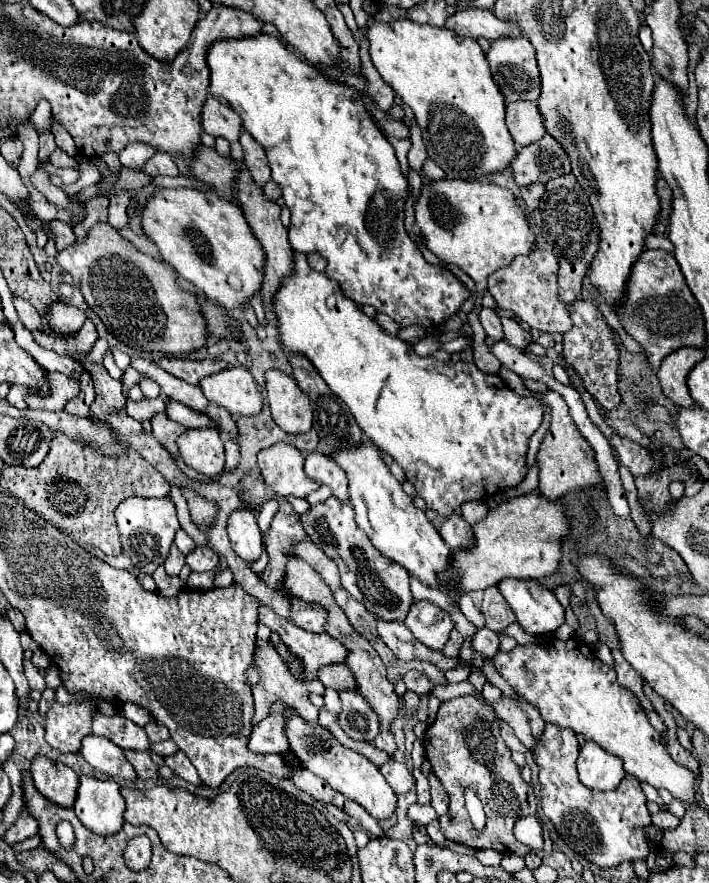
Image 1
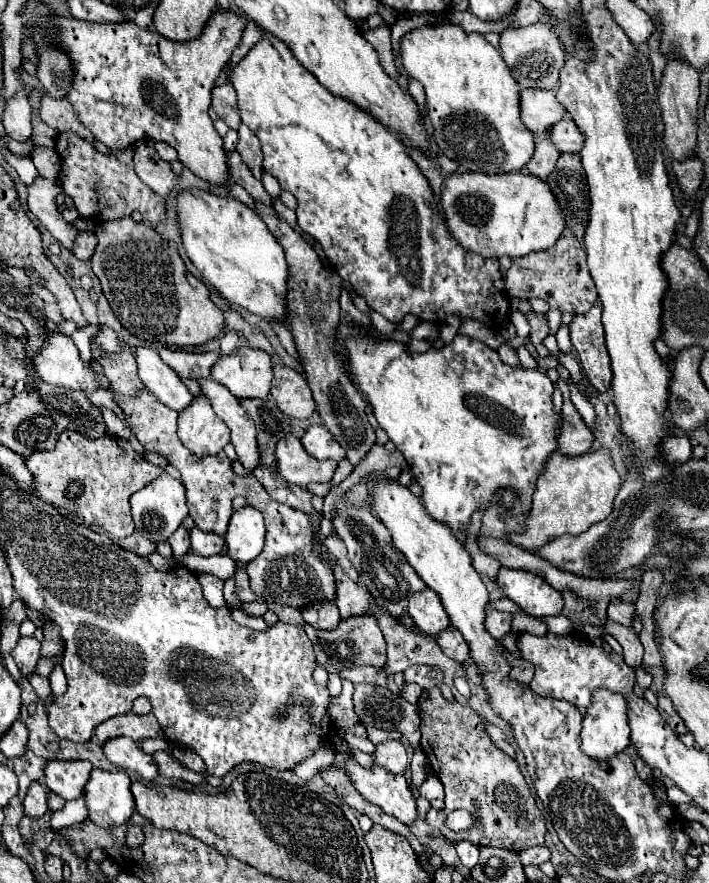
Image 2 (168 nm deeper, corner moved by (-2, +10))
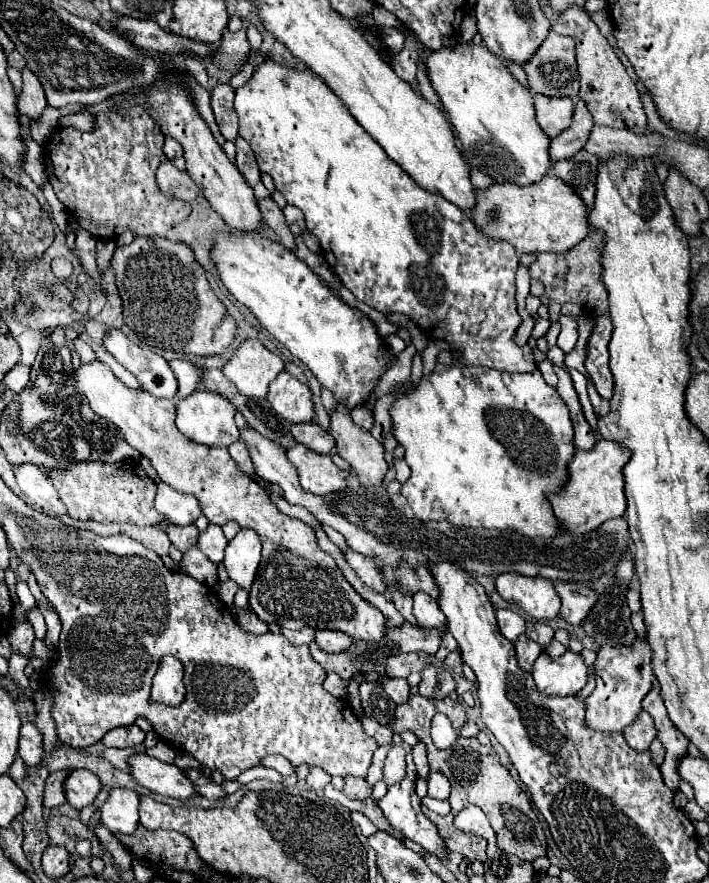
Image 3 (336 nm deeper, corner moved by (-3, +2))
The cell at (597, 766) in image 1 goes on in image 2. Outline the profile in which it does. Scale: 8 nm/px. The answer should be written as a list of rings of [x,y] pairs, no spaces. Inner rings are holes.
[[[598,689],[594,691],[592,703],[586,709],[586,715],[582,719],[582,751],[594,759],[608,759],[614,753],[624,751],[624,747],[630,743],[630,725],[628,725],[628,699],[622,693],[614,693],[610,689]]]

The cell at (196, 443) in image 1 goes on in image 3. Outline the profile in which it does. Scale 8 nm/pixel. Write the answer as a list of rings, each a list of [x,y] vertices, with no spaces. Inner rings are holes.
[[[195,391],[195,395],[189,395],[187,399],[177,401],[177,429],[197,445],[205,447],[229,447],[231,443],[239,441],[239,429],[233,421],[235,407],[227,403],[221,395],[213,395],[211,391]]]

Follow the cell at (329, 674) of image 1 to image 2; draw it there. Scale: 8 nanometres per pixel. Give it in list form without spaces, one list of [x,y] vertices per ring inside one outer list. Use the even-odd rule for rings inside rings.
[[[348,667],[340,671],[342,679],[350,679],[352,683],[370,683],[370,685],[386,685],[388,675],[380,667]]]

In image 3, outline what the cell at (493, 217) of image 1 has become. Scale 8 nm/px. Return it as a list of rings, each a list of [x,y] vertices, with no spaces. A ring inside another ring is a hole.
[[[545,175],[541,181],[525,187],[495,183],[477,191],[477,201],[469,209],[469,217],[483,235],[511,243],[517,253],[563,253],[589,233],[583,201],[561,179],[555,179],[555,175]]]

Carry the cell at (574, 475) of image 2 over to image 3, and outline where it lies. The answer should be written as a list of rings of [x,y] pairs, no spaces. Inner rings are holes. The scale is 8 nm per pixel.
[[[599,439],[591,451],[575,451],[573,459],[567,463],[567,483],[557,493],[547,495],[563,533],[583,535],[595,531],[603,521],[625,513],[627,501],[623,493],[623,465],[627,459],[629,451],[607,439]]]

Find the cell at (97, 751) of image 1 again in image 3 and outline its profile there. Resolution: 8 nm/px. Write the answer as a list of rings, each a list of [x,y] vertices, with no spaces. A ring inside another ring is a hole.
[[[131,755],[127,759],[127,765],[131,777],[153,793],[175,799],[195,795],[191,783],[187,783],[187,777],[183,777],[183,771],[171,763],[163,763],[149,755]]]

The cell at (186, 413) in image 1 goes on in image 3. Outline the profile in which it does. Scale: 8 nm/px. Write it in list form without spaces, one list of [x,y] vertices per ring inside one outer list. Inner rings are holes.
[[[109,329],[105,337],[105,347],[127,371],[137,377],[147,393],[157,399],[175,399],[179,391],[177,379],[169,363],[161,355],[137,347],[119,329]]]

